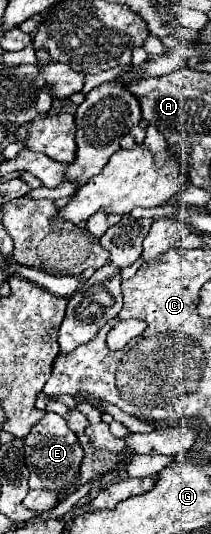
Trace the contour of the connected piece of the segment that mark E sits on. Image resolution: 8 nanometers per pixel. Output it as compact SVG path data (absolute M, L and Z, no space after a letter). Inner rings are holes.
M47 412L35 426L31 426L25 438L25 466L29 470L29 486L63 486L71 484L79 476L83 460L83 448L75 432L67 426L65 418L55 412Z

